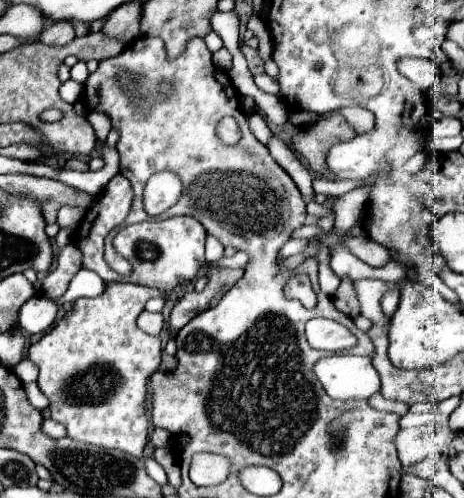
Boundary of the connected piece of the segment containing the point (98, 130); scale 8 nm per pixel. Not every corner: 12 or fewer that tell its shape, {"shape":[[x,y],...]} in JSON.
{"shape":[[92,111],[87,116],[97,139],[106,140],[111,130],[109,116]]}

